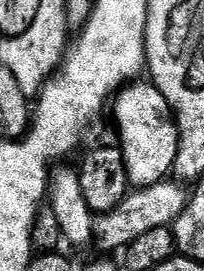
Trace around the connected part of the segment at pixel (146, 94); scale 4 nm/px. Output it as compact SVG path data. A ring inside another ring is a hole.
M138 80L132 84L126 85L124 89L116 95L115 103L117 107L114 108L113 114L117 117L117 130L121 133L121 142L119 141L119 149L123 157L125 157L125 167L129 173L129 181L134 187L144 188L146 186L154 186L157 182L164 182L170 177L173 165L175 164L175 156L177 155L177 149L179 148L179 136L177 135L177 124L175 121L175 115L173 109L167 104L167 100L163 96L163 92L159 92L159 88L154 86L152 81Z

